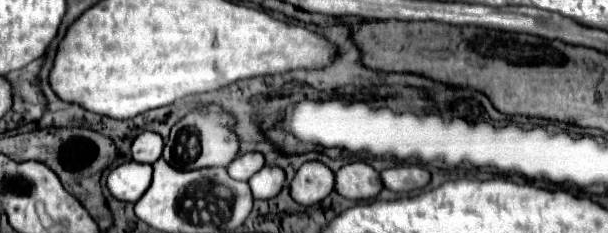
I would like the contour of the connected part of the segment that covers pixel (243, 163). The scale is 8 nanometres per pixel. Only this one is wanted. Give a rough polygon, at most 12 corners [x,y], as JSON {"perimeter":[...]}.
{"perimeter":[[241,153],[227,173],[237,181],[247,181],[265,165],[261,153]]}

